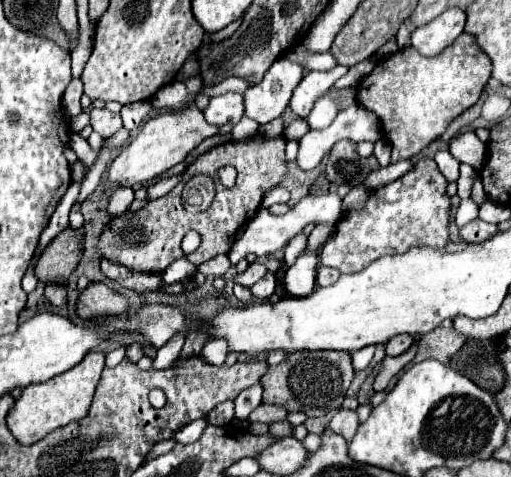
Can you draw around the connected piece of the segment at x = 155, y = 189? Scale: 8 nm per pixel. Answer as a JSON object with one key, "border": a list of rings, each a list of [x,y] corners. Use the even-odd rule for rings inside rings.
{"border":[[[180,172],[180,174],[176,174],[176,176],[168,176],[168,178],[162,178],[162,180],[152,182],[152,184],[148,186],[148,198],[154,200],[154,198],[160,198],[160,196],[168,194],[168,192],[182,180],[182,176],[184,176],[184,172]]]}

